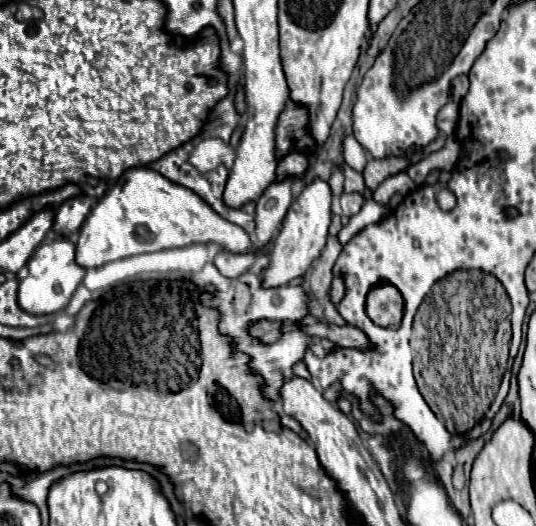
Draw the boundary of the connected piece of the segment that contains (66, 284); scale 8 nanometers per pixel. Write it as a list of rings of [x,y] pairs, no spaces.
[[[56,237],[52,243],[44,243],[28,261],[28,277],[20,281],[18,305],[30,315],[50,315],[62,311],[76,287],[84,279],[84,269],[74,261],[74,245],[66,237]]]

